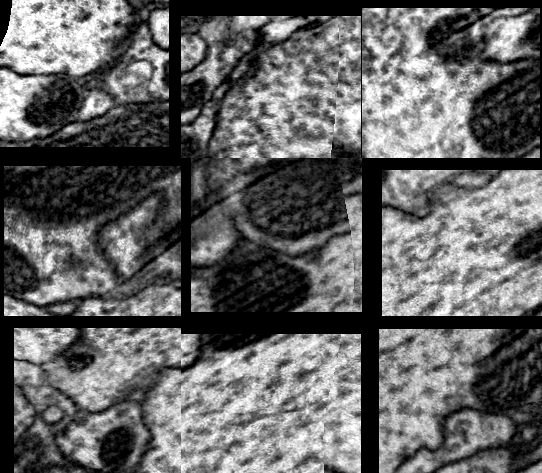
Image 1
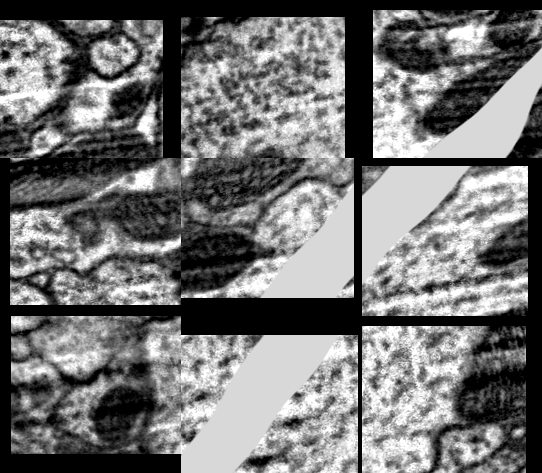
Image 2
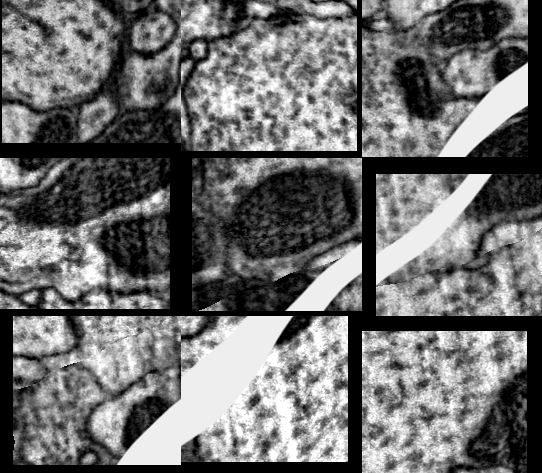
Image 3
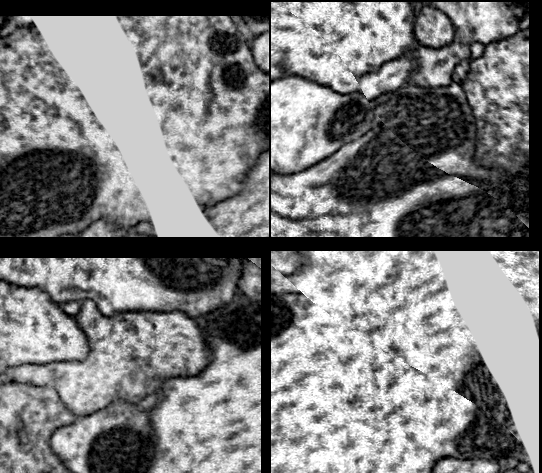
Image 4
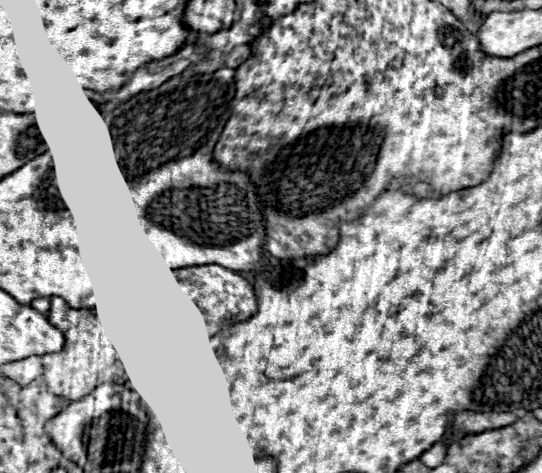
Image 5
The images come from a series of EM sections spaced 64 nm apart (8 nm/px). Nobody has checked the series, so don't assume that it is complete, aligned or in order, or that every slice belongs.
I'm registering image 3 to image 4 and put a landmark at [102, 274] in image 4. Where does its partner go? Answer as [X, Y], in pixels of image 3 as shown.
[66, 266]

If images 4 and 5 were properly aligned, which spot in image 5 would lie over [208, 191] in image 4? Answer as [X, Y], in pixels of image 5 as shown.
[450, 180]

